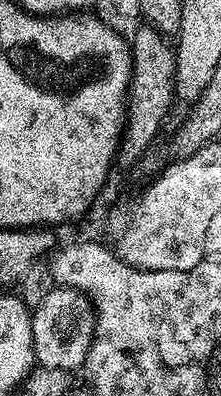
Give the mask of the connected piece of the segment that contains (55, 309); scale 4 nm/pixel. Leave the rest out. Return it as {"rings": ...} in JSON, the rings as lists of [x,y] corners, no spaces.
{"rings":[[[59,287],[44,298],[43,303],[32,308],[35,360],[47,369],[63,369],[70,373],[84,368],[89,346],[93,343],[93,330],[97,316],[88,295],[74,287]]]}

